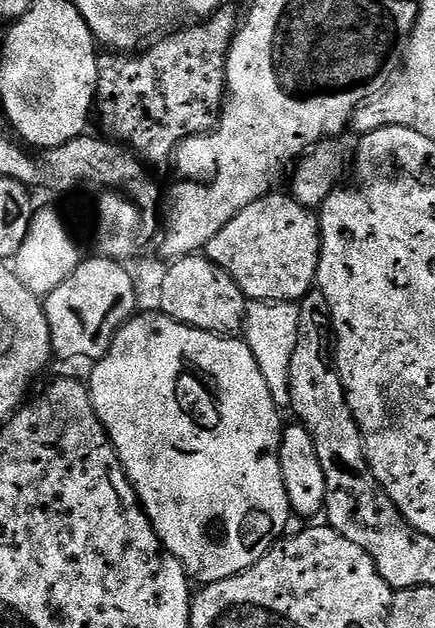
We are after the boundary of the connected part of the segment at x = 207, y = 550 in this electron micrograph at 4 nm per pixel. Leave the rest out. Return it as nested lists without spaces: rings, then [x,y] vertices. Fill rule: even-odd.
[[[153,309],[150,315],[137,313],[130,318],[128,323],[119,328],[109,352],[92,364],[93,372],[87,378],[87,386],[93,398],[99,421],[105,427],[109,440],[117,450],[125,472],[133,483],[137,499],[151,525],[157,530],[161,544],[171,552],[177,560],[185,566],[190,580],[204,585],[223,581],[232,575],[238,575],[255,565],[268,551],[286,534],[285,526],[291,520],[289,498],[283,479],[281,468],[281,432],[283,422],[277,412],[277,403],[273,400],[273,391],[269,388],[269,379],[261,368],[262,360],[249,348],[248,342],[241,337],[218,335],[216,331],[204,331],[183,325],[169,315],[161,314],[160,310]]]

